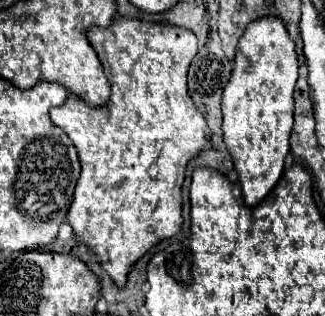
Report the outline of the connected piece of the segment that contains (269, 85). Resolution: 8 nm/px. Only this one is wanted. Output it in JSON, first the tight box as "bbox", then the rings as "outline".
{"bbox":[223,17,297,205],"outline":[[[261,17],[239,39],[229,85],[223,89],[223,141],[239,173],[247,205],[259,203],[279,181],[293,127],[293,89],[297,81],[295,43],[279,17]]]}

